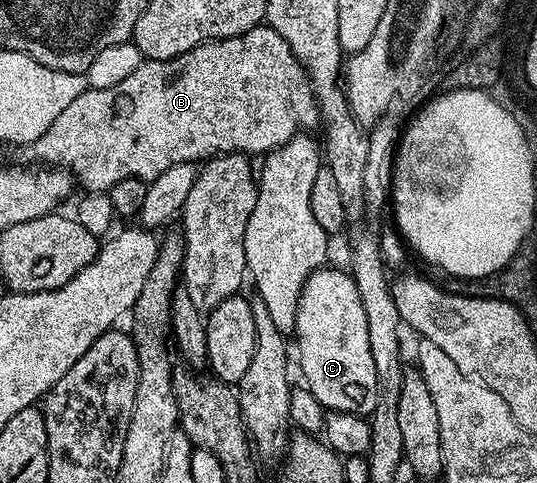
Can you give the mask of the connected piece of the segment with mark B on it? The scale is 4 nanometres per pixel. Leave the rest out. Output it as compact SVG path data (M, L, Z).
M265 23L257 25L252 31L239 37L229 37L223 41L208 41L205 45L198 45L192 51L167 61L143 60L141 64L136 66L131 73L124 74L115 85L102 85L99 89L87 87L83 93L76 95L76 99L72 99L72 103L68 103L68 107L64 107L64 111L60 111L60 115L56 115L56 119L52 119L52 127L48 127L48 131L44 131L44 135L40 135L40 139L30 142L28 152L30 152L31 159L34 160L31 162L41 163L46 167L61 166L69 172L85 192L104 193L120 180L129 177L138 177L149 183L176 163L185 161L198 163L203 159L224 153L265 155L271 153L273 149L280 148L284 143L288 143L303 131L310 131L310 128L316 123L318 125L320 121L317 99L314 97L310 77L306 74L305 67L296 59L296 55L292 55L288 43L284 43L280 34L271 25Z

